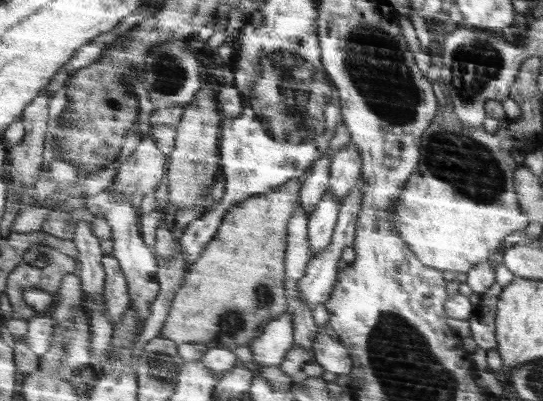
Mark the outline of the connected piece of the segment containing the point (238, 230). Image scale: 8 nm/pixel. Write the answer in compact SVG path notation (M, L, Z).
M302 178L287 180L272 192L251 196L226 211L214 238L175 292L162 336L177 345L216 342L235 349L258 339L270 322L285 314L284 252L288 252L289 220L298 205L302 183Z

